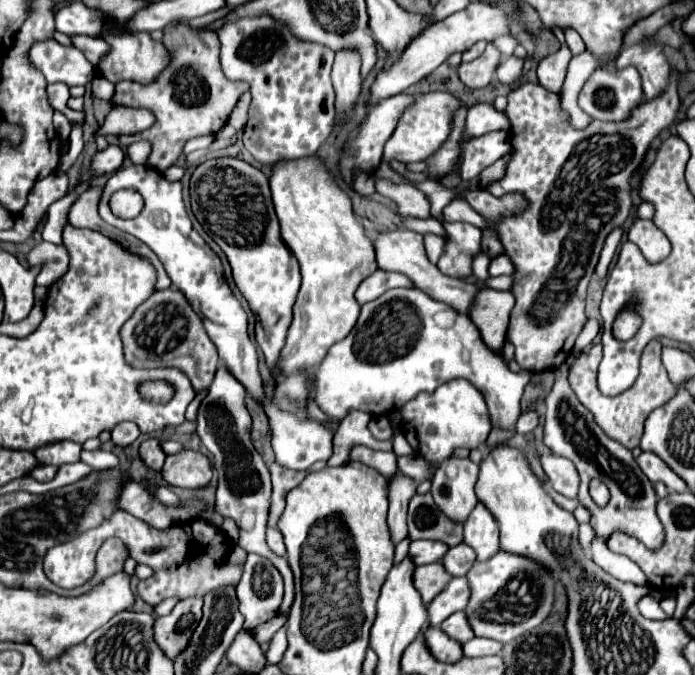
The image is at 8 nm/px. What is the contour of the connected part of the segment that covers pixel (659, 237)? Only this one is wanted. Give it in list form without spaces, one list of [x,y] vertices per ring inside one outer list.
[[[646,219],[634,221],[632,227],[628,229],[628,239],[638,245],[642,255],[648,261],[656,263],[656,261],[662,261],[670,255],[672,243],[652,221],[646,221]]]

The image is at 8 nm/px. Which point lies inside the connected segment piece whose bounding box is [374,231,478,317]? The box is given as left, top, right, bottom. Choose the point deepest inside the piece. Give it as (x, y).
(403, 251)

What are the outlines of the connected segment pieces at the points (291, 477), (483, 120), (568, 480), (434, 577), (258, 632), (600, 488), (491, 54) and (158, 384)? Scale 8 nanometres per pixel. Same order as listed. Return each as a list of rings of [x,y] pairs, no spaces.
[[[321,461],[315,463],[309,468],[309,471],[290,471],[290,469],[284,469],[280,465],[274,465],[270,467],[272,471],[272,505],[270,505],[270,517],[268,517],[268,525],[270,527],[278,527],[278,521],[282,517],[282,511],[284,511],[284,499],[286,499],[286,493],[290,489],[294,489],[296,485],[300,485],[304,481],[310,472],[318,471],[326,467],[326,462]]]
[[[480,103],[480,105],[474,105],[468,109],[462,139],[470,141],[488,131],[498,131],[498,129],[508,129],[508,127],[510,127],[508,117],[504,113],[498,113],[492,105]]]
[[[546,453],[540,457],[540,463],[542,463],[542,469],[550,481],[550,485],[562,493],[564,497],[570,497],[574,499],[576,493],[578,493],[578,471],[574,467],[574,463],[570,459],[564,459],[560,455],[554,455],[554,453]]]
[[[440,563],[416,567],[414,587],[420,591],[424,605],[428,605],[434,599],[434,595],[438,595],[446,587],[448,581],[452,581],[452,575]]]
[[[278,613],[274,619],[262,623],[260,627],[256,627],[256,629],[252,631],[252,635],[254,635],[254,639],[256,639],[258,643],[268,643],[268,641],[272,639],[272,635],[274,635],[286,621],[288,621],[288,613]]]
[[[592,481],[592,483],[590,483],[590,495],[594,497],[594,502],[599,507],[606,506],[610,499],[608,488],[604,483],[600,483],[600,481]]]
[[[488,43],[488,47],[484,49],[484,53],[478,59],[464,63],[464,65],[460,63],[458,75],[466,87],[484,89],[490,85],[500,63],[502,63],[502,53],[496,49],[494,43]]]
[[[144,381],[138,385],[138,393],[144,401],[168,403],[174,397],[176,389],[168,381]]]

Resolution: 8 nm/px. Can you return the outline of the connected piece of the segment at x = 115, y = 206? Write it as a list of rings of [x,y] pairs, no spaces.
[[[134,189],[119,190],[110,198],[110,209],[120,219],[134,219],[142,211],[142,205],[144,199]]]

